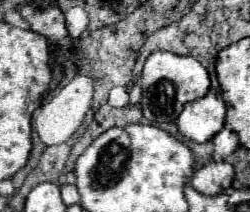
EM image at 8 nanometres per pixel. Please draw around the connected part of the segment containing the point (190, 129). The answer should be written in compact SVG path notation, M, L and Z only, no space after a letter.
M207 94L199 100L185 104L183 112L177 118L179 132L193 142L211 140L225 122L225 102L213 94Z

